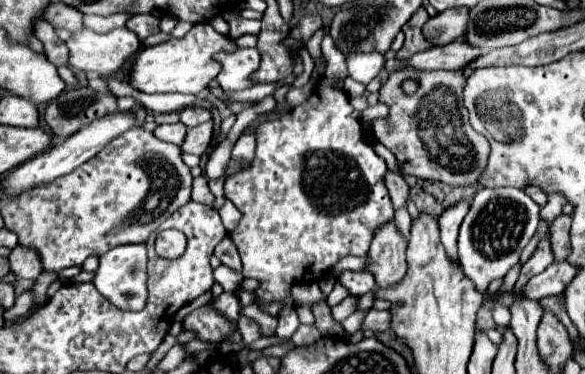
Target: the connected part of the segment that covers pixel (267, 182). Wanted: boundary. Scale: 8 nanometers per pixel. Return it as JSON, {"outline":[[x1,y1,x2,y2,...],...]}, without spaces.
{"outline":[[330,36,322,40,322,56,326,58,326,72,318,90,286,116,258,126,252,166,228,176,224,184,226,198,242,212,240,226,230,236,242,258,244,278,260,280,260,288,256,290,258,302,284,300,292,284,324,276,344,256,366,256,374,232,394,220,394,208,384,184,386,162,364,140,362,124,350,116,352,106,346,94,334,86,334,80,348,76,348,70]]}

